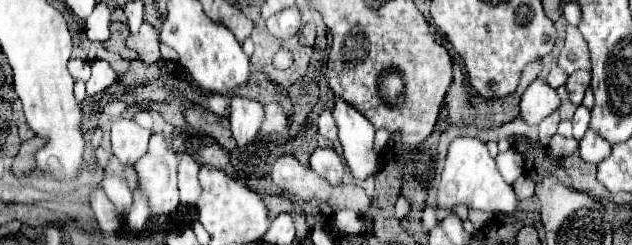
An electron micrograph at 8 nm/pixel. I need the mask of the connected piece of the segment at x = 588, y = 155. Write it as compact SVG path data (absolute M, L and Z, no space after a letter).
M589 129L585 133L585 137L583 137L583 141L579 143L579 151L581 151L581 159L583 161L597 165L599 161L603 161L609 155L611 145L607 141L603 141L601 135L597 135L595 131Z

